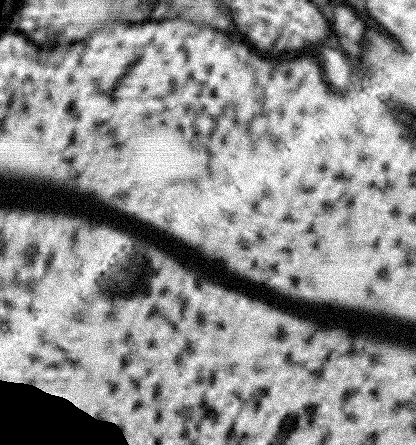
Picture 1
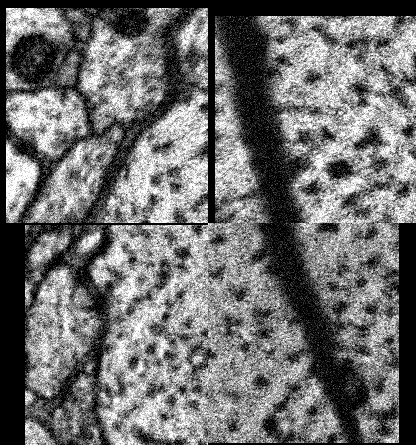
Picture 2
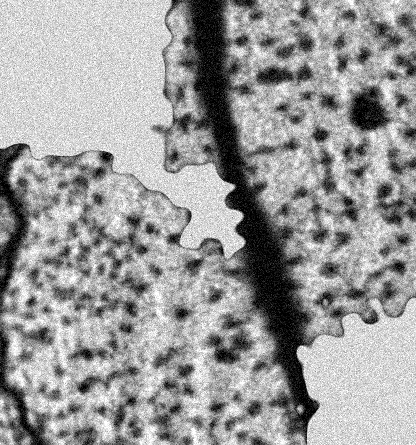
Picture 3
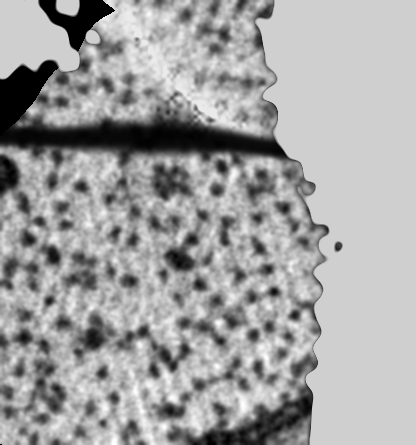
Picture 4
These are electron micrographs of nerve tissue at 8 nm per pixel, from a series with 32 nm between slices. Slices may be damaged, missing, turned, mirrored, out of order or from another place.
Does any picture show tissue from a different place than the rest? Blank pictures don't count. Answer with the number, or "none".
none

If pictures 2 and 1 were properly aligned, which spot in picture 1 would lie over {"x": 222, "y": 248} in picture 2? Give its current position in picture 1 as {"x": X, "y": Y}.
{"x": 279, "y": 219}

